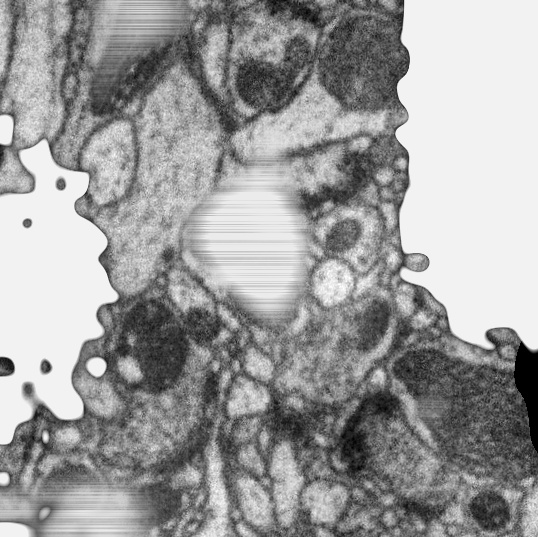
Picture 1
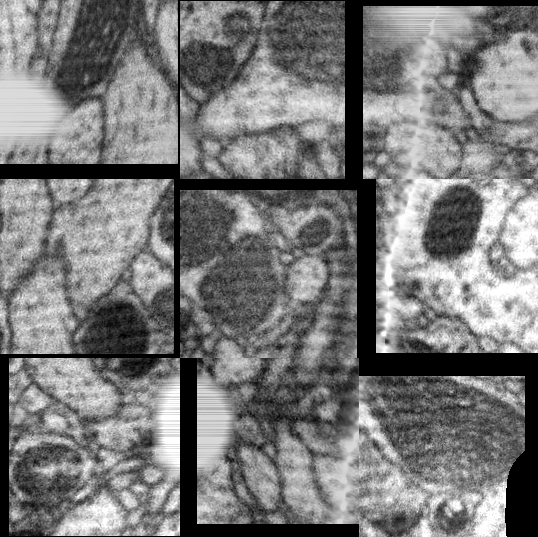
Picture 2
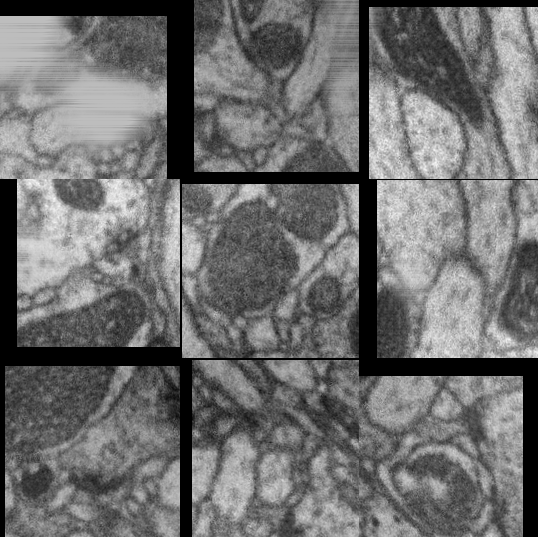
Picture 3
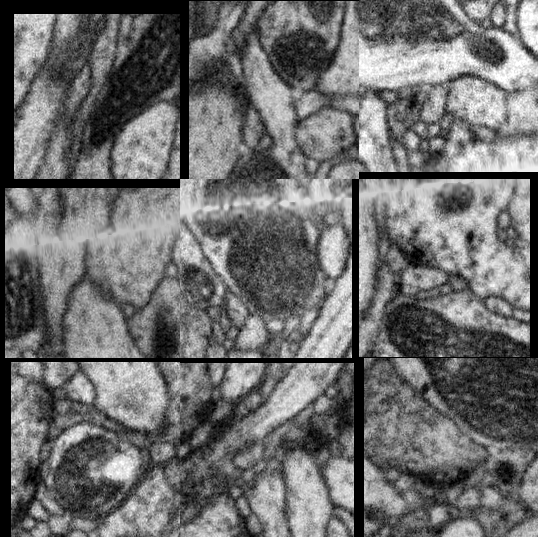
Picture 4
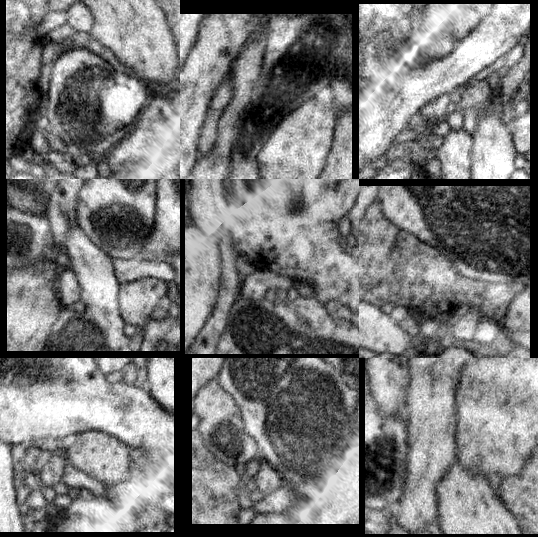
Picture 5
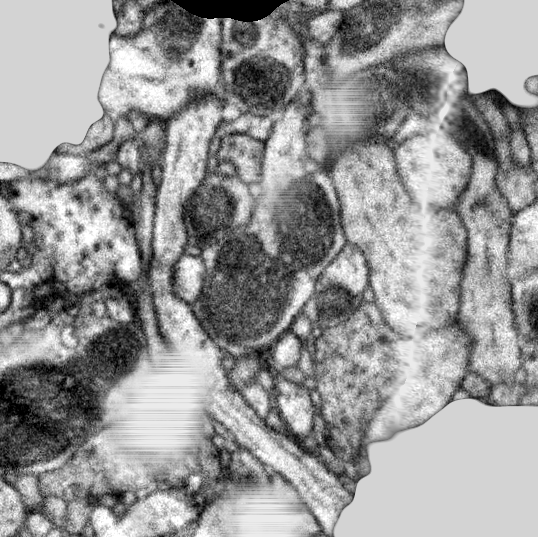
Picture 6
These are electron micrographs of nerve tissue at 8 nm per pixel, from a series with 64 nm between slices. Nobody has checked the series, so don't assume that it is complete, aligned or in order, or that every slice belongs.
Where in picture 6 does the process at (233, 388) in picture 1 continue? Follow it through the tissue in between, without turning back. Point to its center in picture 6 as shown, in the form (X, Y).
(293, 402)

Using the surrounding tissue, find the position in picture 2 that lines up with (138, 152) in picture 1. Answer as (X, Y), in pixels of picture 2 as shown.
(104, 131)

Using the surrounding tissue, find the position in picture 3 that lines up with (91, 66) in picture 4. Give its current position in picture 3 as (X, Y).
(483, 51)

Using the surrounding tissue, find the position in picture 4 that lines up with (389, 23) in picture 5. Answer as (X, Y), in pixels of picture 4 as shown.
(191, 390)

